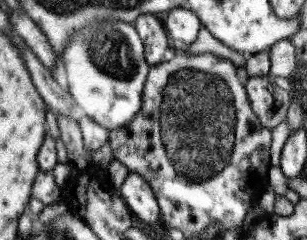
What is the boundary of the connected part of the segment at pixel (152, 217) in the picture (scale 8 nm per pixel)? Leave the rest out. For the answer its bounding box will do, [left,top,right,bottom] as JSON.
[119,172,159,224]

